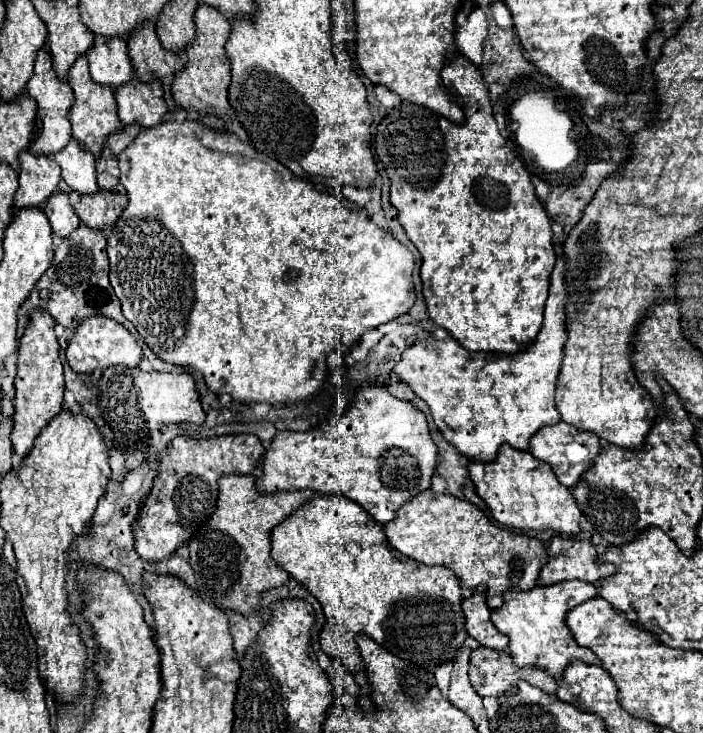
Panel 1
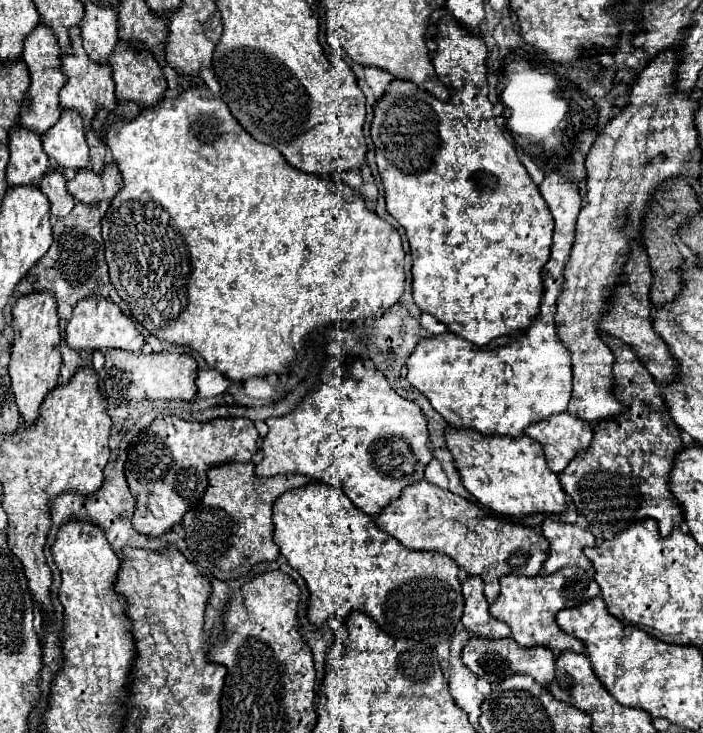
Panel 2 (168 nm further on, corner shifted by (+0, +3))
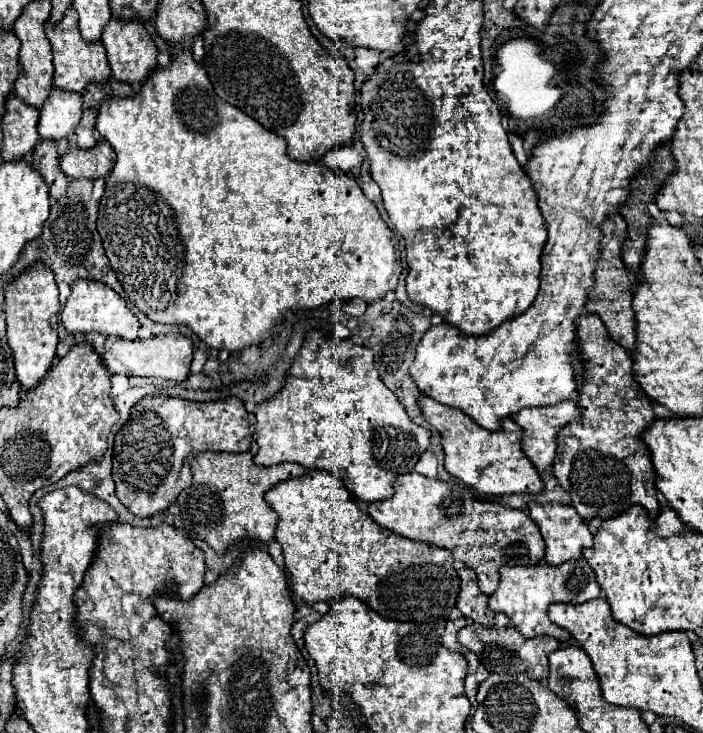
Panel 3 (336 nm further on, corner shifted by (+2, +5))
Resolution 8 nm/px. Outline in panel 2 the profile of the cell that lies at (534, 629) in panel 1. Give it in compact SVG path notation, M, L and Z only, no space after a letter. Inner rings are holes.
M569 566L561 568L555 574L539 574L539 576L505 576L501 580L501 594L495 604L489 606L489 614L493 618L499 618L511 626L513 638L519 646L529 648L535 644L543 644L555 654L571 650L571 652L583 652L585 646L575 636L569 636L561 632L561 628L555 622L555 616L563 608L571 608L575 604L583 603L599 594L599 584L593 580L593 570Z

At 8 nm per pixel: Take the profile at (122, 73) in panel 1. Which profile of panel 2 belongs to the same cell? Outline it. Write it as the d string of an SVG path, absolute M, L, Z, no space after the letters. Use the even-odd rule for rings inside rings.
M89 2L85 6L85 18L79 24L83 48L91 60L105 62L119 42L117 36L117 14L113 6Z

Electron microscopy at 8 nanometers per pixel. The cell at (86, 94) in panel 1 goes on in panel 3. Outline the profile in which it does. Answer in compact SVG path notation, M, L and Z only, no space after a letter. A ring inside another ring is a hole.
M69 8L65 12L65 18L57 24L51 26L47 22L45 26L45 34L51 42L51 52L53 52L53 66L55 66L55 86L61 90L71 90L77 94L83 94L85 86L91 82L99 82L105 84L111 76L111 68L107 64L107 56L105 56L105 48L103 44L87 44L77 28L77 12L75 8Z

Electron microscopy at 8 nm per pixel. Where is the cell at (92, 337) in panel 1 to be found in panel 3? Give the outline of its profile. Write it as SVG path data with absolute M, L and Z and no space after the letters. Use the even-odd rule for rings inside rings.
M77 280L71 286L71 296L65 302L61 322L69 334L99 332L105 336L121 336L125 340L135 340L137 330L139 330L139 320L127 308L123 298L119 298L109 286L105 286L101 282L93 282L93 280Z

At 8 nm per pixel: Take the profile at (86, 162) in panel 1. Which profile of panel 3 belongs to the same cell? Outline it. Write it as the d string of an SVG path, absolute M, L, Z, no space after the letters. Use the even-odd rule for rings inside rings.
M53 88L39 110L39 136L43 140L71 140L81 120L81 94Z

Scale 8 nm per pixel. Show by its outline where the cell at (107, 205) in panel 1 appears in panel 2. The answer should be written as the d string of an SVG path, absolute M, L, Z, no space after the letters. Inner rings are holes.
M105 164L103 174L95 174L89 168L75 172L75 176L67 182L67 190L79 202L97 204L99 200L111 200L113 194L121 190L121 172L117 164Z

